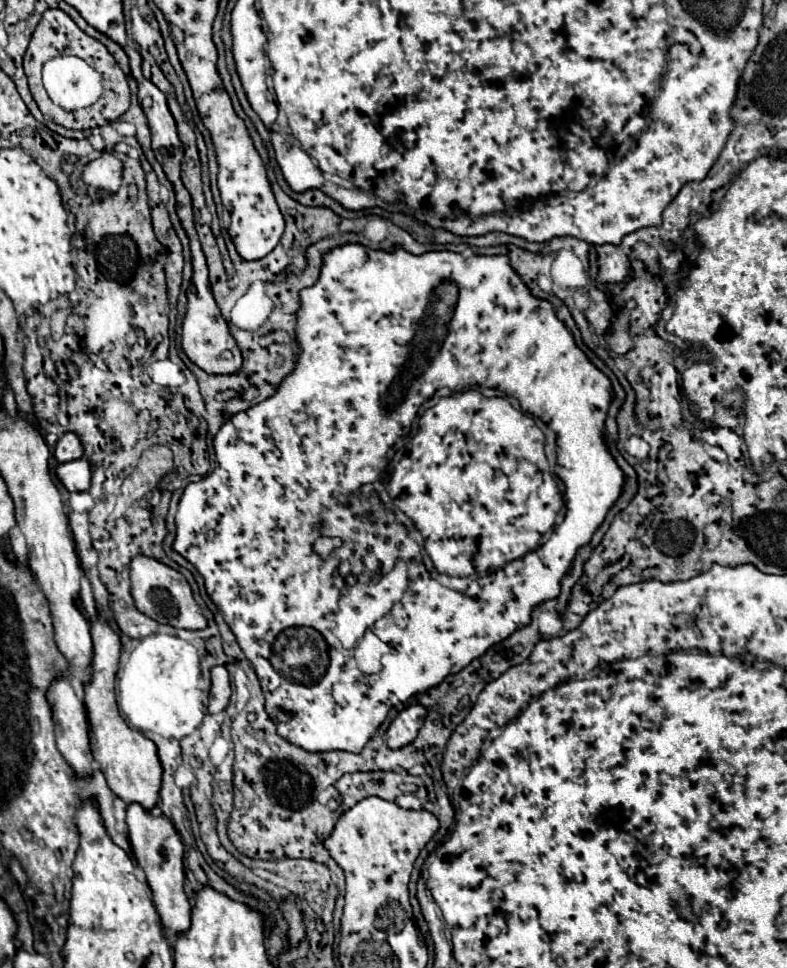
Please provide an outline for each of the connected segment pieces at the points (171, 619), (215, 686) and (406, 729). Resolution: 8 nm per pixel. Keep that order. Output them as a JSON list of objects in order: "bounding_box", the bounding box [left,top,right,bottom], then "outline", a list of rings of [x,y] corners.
[{"bounding_box":[129,555,207,629],"outline":[[[137,555],[129,563],[129,577],[131,577],[131,595],[135,599],[135,607],[147,617],[155,619],[157,623],[165,623],[165,625],[173,625],[181,629],[205,629],[207,627],[207,619],[201,615],[193,599],[191,587],[179,571],[171,569],[169,565],[153,557]]]},{"bounding_box":[209,667,231,713],"outline":[[[225,667],[211,669],[211,695],[209,695],[209,713],[221,713],[229,705],[231,687],[229,687],[229,673]]]},{"bounding_box":[387,705,427,749],"outline":[[[411,705],[405,711],[401,711],[387,729],[387,745],[391,749],[401,749],[409,745],[423,727],[425,717],[427,709],[423,705]]]}]

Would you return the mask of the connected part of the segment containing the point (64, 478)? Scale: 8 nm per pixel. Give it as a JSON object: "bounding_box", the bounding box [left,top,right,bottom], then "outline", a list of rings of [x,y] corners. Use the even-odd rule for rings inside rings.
{"bounding_box":[55,459,91,491],"outline":[[[87,459],[61,463],[55,473],[67,491],[87,491],[91,485],[91,467]]]}

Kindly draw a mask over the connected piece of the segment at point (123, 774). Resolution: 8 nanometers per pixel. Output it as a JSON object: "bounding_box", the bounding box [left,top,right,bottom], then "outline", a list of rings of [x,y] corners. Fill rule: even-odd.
{"bounding_box":[85,619,163,811],"outline":[[[97,619],[91,623],[93,635],[93,679],[85,685],[85,707],[89,717],[89,737],[91,737],[91,751],[99,769],[103,771],[109,789],[115,797],[123,799],[127,805],[139,803],[145,811],[151,811],[159,803],[161,791],[161,777],[163,767],[157,755],[157,745],[147,739],[141,731],[127,727],[123,717],[119,715],[115,703],[115,673],[119,663],[119,635],[109,627],[107,621]]]}

